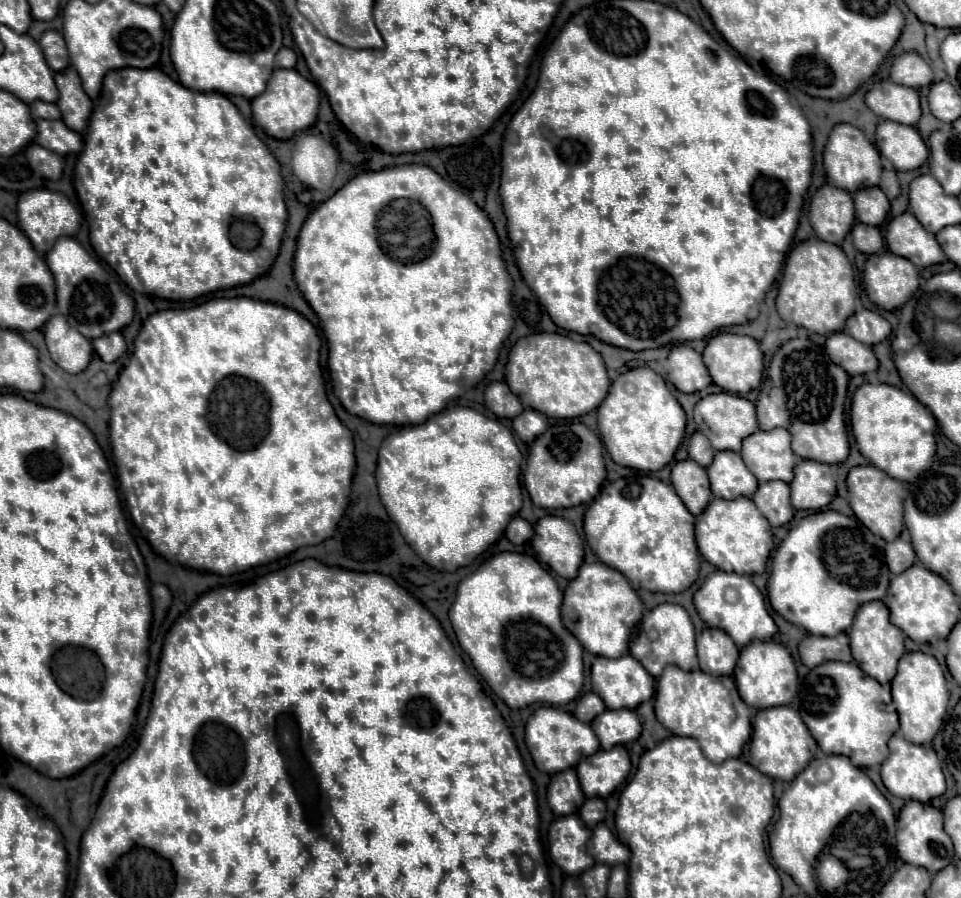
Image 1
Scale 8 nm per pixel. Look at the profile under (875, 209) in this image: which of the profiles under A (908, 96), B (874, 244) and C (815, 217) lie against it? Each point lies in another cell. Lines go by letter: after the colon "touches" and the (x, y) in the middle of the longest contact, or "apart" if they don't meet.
A: apart
B: touches (869, 224)
C: touches (854, 207)

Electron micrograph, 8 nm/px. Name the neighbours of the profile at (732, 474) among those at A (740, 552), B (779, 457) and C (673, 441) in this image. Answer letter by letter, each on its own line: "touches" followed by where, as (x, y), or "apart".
A: touches (731, 498)
B: touches (747, 468)
C: apart

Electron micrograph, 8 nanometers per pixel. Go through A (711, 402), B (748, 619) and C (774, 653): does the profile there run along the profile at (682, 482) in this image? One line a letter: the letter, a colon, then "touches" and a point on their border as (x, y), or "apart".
A: apart
B: apart
C: apart

